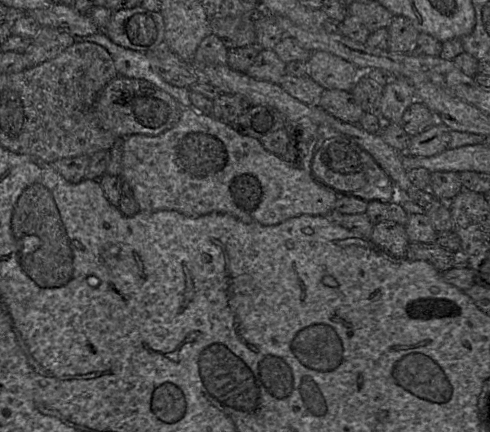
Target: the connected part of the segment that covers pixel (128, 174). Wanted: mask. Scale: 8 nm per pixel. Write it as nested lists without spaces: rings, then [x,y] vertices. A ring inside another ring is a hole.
[[[192,107],[184,108],[178,123],[171,129],[157,135],[147,136],[134,134],[124,138],[122,149],[121,179],[132,190],[134,198],[143,213],[153,213],[163,210],[175,210],[189,217],[204,216],[213,212],[229,214],[245,223],[260,223],[262,225],[276,225],[287,219],[308,214],[327,215],[334,209],[338,193],[314,179],[312,173],[306,172],[299,165],[287,163],[281,157],[267,151],[258,139],[242,135],[234,130],[230,124],[215,119],[213,116],[203,115]]]

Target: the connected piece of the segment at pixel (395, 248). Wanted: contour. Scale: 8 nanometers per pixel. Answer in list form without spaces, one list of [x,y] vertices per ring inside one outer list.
[[[390,220],[374,225],[369,238],[394,257],[404,257],[410,243],[405,227]]]

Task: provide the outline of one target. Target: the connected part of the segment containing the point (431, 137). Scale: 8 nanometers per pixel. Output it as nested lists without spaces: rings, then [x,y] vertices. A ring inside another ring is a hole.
[[[436,122],[423,132],[410,137],[405,153],[412,156],[431,157],[448,148],[451,130],[442,123]]]

